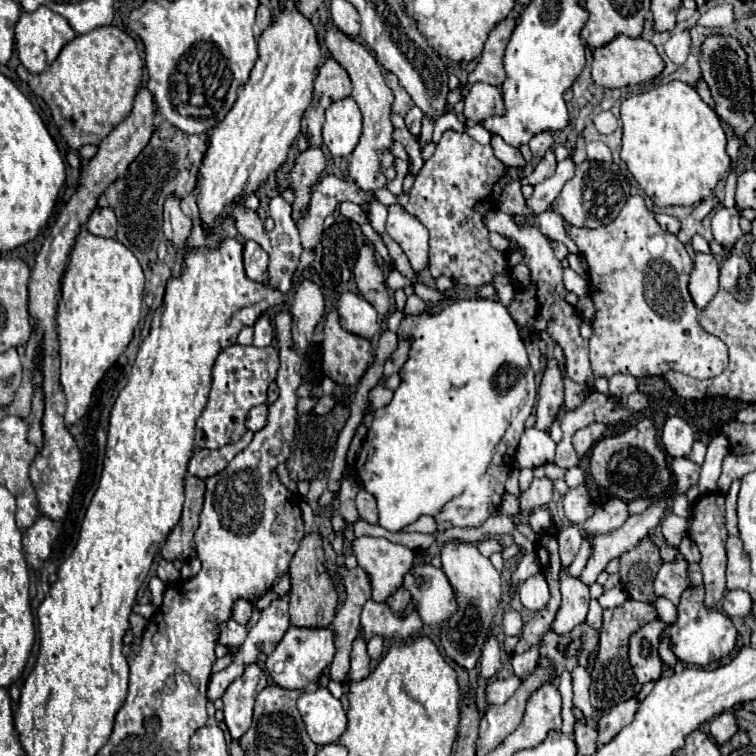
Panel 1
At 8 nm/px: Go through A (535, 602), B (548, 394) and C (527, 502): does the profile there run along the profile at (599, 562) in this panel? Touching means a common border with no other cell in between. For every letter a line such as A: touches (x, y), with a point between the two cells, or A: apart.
A: apart
B: apart
C: apart

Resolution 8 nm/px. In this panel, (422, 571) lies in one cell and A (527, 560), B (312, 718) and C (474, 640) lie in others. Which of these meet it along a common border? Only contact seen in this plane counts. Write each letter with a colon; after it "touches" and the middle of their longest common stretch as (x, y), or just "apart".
A: apart
B: apart
C: touches (454, 594)

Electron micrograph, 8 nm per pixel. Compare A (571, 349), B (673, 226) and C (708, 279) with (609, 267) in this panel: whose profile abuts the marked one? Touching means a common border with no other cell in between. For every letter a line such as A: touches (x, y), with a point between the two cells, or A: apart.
A: touches (589, 361)
B: touches (661, 227)
C: touches (688, 283)

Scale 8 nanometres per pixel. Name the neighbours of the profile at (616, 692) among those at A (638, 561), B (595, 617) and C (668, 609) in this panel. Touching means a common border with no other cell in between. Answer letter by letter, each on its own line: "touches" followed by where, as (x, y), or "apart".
A: touches (640, 600)
B: touches (602, 620)
C: touches (655, 609)

